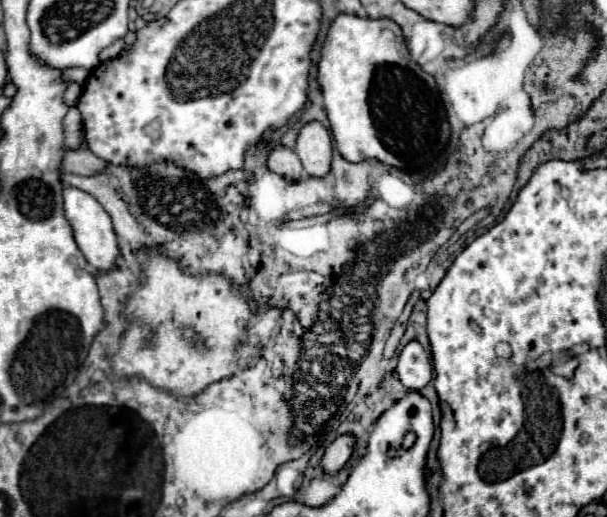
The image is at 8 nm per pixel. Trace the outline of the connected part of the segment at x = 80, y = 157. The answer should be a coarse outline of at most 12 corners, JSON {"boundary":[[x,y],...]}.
{"boundary":[[67,149],[61,171],[95,175],[107,163],[89,149]]}

